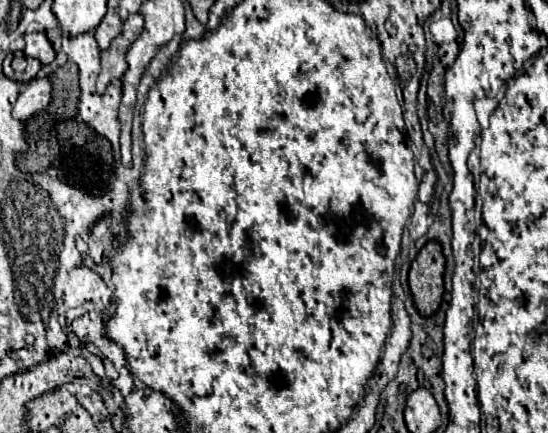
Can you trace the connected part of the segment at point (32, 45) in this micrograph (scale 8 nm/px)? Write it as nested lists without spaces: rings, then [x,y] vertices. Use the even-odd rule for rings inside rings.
[[[30,32],[30,34],[24,36],[24,40],[26,40],[26,48],[24,48],[26,56],[38,58],[44,66],[48,66],[56,58],[56,52],[54,52],[50,40],[46,38],[46,34]]]

